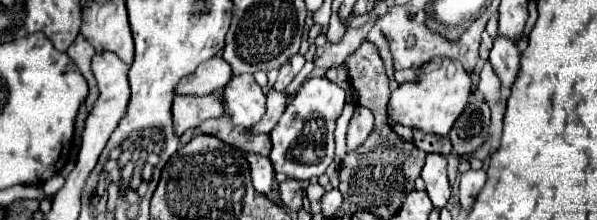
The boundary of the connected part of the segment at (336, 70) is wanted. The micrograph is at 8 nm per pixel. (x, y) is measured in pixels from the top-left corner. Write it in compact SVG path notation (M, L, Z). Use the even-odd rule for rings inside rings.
M340 65L340 67L332 67L332 69L328 69L328 71L326 71L326 77L328 77L332 83L336 83L336 85L340 85L340 87L344 87L344 89L350 85L346 65Z

